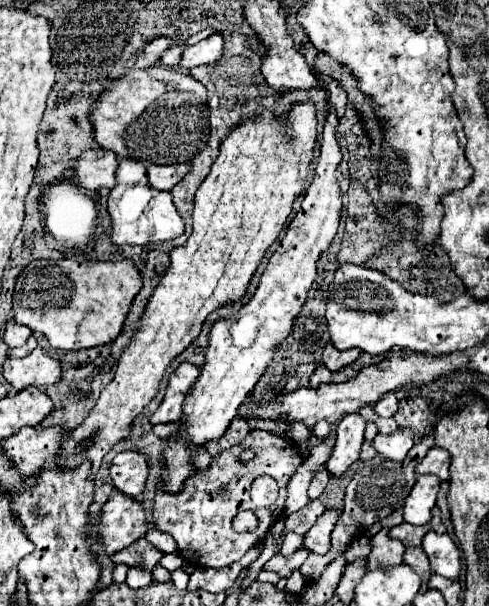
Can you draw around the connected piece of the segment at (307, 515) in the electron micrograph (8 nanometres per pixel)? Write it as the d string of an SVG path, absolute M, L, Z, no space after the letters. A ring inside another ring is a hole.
M320 499L316 501L310 501L302 511L296 511L294 515L288 515L286 517L286 525L284 525L284 531L282 531L281 537L285 536L290 531L298 533L298 535L304 535L314 523L316 519L324 513L324 505Z

